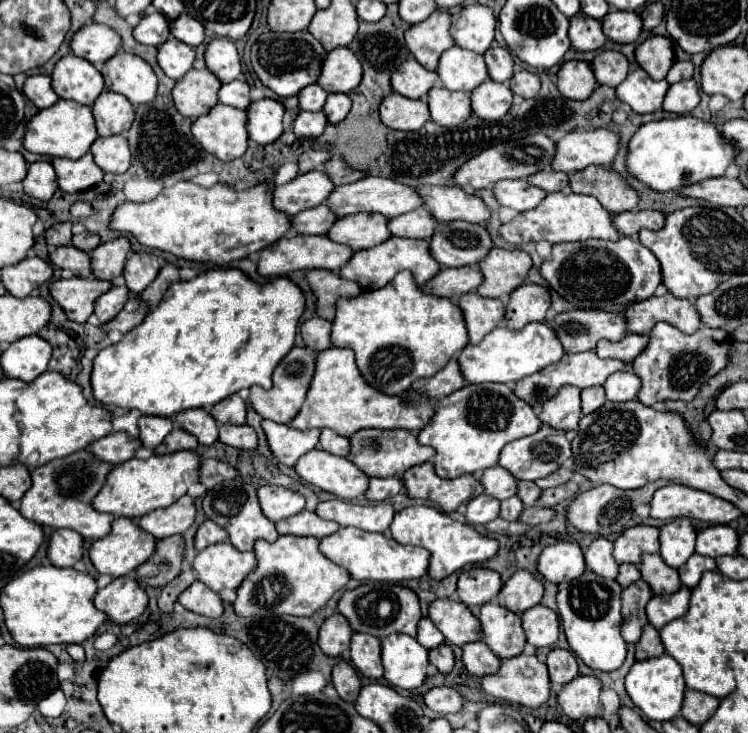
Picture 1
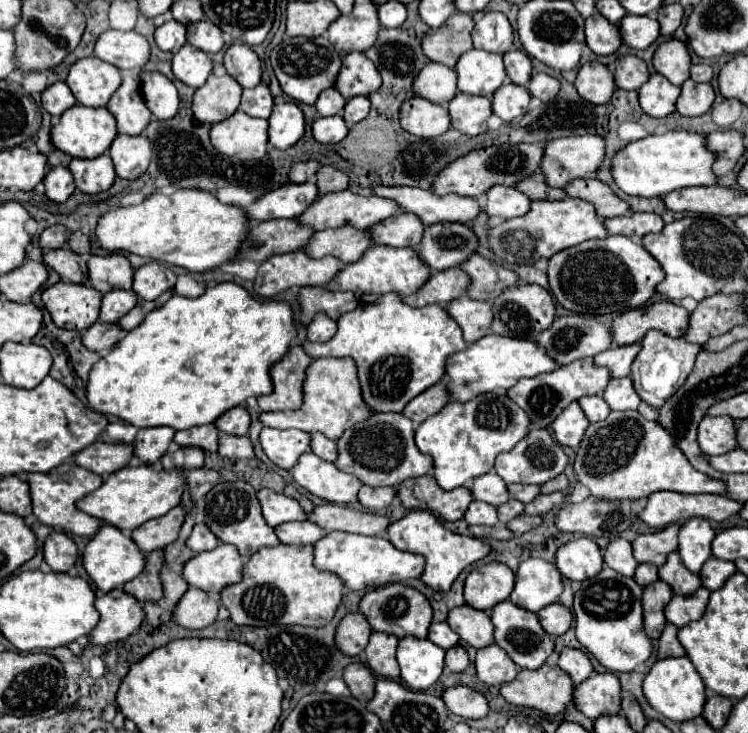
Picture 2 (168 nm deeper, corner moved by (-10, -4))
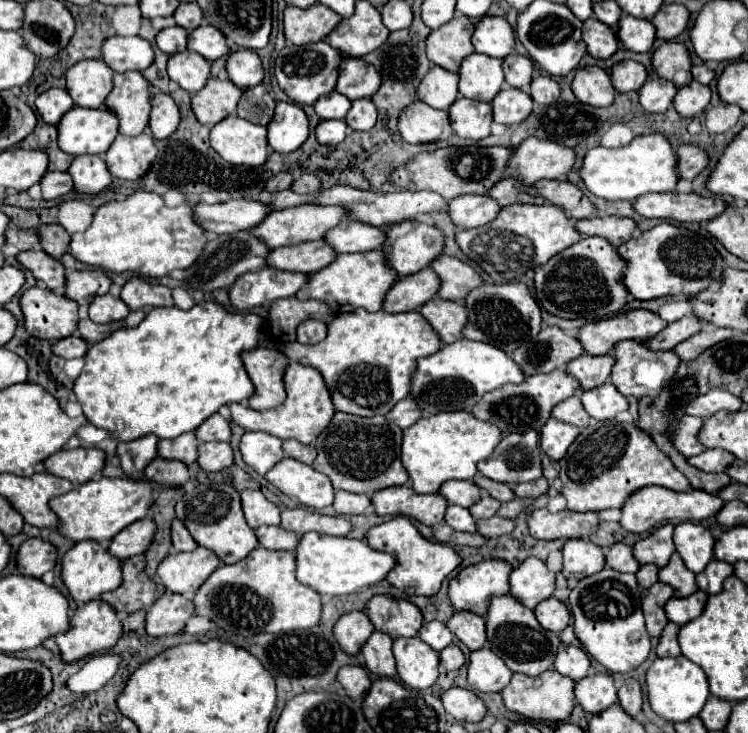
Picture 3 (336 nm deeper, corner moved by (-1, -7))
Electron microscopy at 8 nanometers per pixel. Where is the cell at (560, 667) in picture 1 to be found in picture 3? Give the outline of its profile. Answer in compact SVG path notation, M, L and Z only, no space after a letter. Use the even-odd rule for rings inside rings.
M561 646L555 658L555 670L571 680L581 680L589 672L589 656L577 646Z

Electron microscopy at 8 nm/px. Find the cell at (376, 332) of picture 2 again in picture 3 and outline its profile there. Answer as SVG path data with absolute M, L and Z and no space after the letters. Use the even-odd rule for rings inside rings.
M357 308L335 316L329 322L329 332L323 342L315 346L289 342L281 350L289 360L313 366L323 374L335 410L355 416L375 416L387 414L399 400L409 396L417 358L431 356L441 346L437 332L419 312L389 314L385 310L367 312L365 308Z

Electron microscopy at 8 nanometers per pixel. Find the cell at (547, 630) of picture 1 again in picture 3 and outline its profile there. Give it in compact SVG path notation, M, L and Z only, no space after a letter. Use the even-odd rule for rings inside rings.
M547 598L533 610L537 622L549 632L561 632L569 624L569 612L557 598Z

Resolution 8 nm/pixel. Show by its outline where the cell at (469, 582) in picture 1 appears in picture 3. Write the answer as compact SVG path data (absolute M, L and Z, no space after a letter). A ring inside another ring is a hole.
M483 560L479 564L463 568L449 584L449 598L455 606L455 610L469 610L477 616L485 616L489 600L493 596L509 594L509 574L511 574L511 570L513 568L503 560Z

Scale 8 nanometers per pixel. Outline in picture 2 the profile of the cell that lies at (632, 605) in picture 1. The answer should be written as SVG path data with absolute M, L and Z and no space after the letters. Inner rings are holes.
M656 581L654 585L648 585L644 589L642 607L644 607L644 629L646 633L656 641L666 625L664 607L672 599L672 589L664 581Z

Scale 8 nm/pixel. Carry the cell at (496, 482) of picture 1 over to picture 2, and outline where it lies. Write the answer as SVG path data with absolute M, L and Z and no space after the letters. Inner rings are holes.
M490 471L482 477L478 477L476 481L472 481L470 493L476 501L484 501L484 503L490 503L494 507L506 503L508 497L510 497L508 489L506 489L506 483L494 471Z

